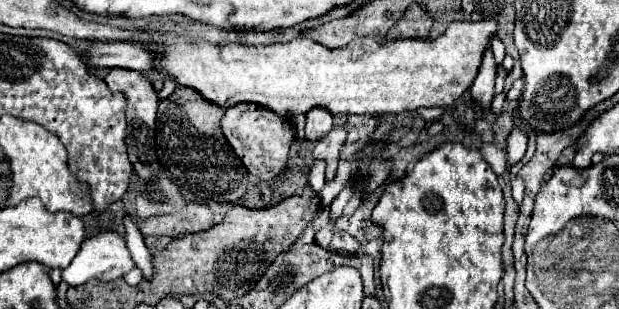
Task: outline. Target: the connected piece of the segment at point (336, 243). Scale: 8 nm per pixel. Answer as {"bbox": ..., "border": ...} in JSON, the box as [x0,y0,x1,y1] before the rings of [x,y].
{"bbox":[331,233,359,253],"border":[[[335,233],[331,241],[331,251],[337,253],[357,253],[359,251],[359,241],[353,239],[349,233]]]}

